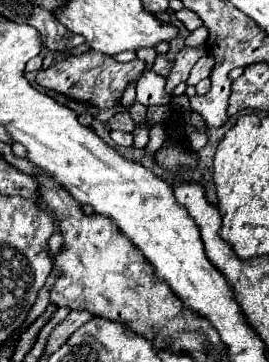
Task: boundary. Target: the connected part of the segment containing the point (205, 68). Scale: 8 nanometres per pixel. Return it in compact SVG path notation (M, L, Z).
M206 53L193 66L187 79L188 86L195 86L201 80L208 78L211 74L215 60L211 54Z

